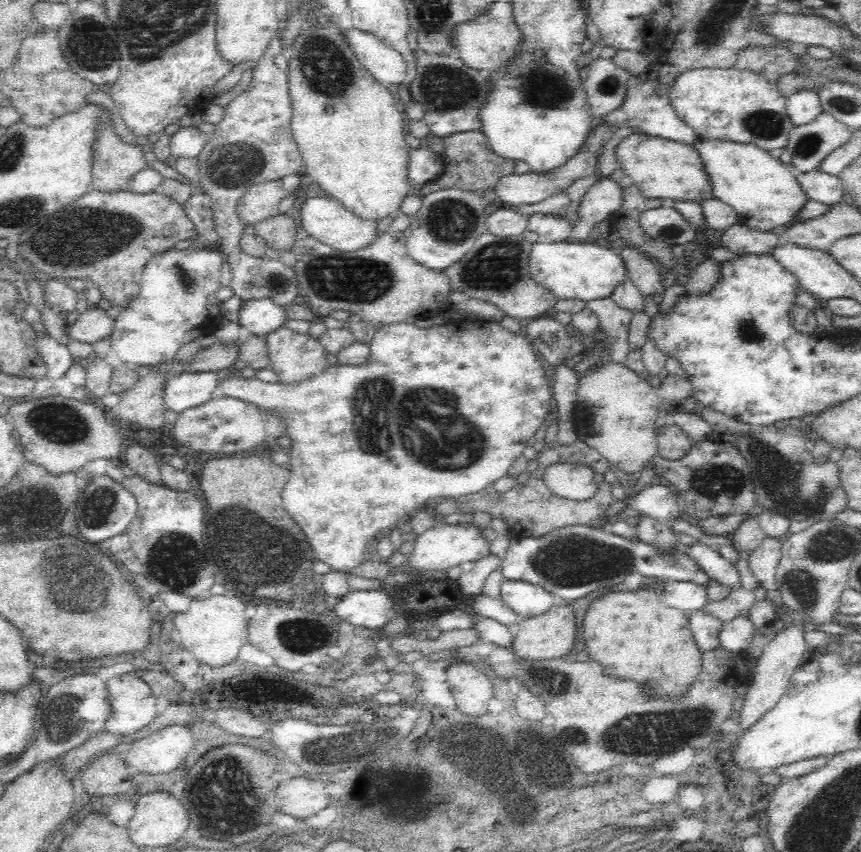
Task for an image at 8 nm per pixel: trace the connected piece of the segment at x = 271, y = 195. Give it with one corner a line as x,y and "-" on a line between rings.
281,180
250,186
236,206
239,219
243,224
254,224
268,218
276,212
278,203
286,193

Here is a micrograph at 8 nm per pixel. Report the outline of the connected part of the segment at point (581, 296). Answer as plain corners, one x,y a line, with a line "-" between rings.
579,241
533,244
530,260
532,279
550,288
559,299
594,301
611,298
614,290
631,281
625,259
607,244

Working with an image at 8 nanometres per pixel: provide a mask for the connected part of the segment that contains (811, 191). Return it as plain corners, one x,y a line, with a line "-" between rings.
818,169
796,176
809,199
834,205
842,202
845,188
839,175
831,175

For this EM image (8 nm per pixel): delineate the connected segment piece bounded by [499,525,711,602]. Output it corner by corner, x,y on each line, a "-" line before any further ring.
568,525
538,537
519,536
512,538
499,569
504,580
512,582
521,580
541,586
551,592
558,599
558,602
564,598
582,598
582,584
590,584
592,590
600,590
600,588
604,588
606,582
608,582
608,586
616,586
633,572
640,572
643,576
654,576
664,580
693,582
704,587
711,582
711,578
691,558
685,555
683,549
676,552
674,560
663,558
655,551
655,548
645,542
640,540
630,542
622,536
609,532
608,529
596,529
590,525

